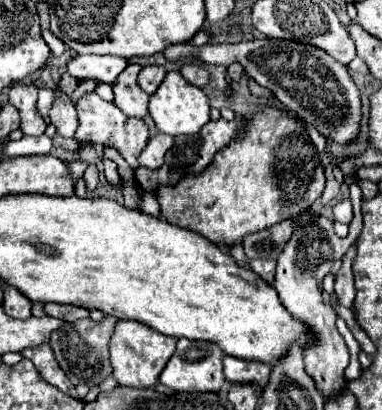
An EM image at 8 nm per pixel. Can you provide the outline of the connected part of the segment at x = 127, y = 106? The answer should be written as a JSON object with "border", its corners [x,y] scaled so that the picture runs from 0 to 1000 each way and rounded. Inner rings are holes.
{"border":[[[361,154],[335,159],[314,178],[309,198],[298,202],[298,232],[304,232],[298,256],[314,261],[330,280],[361,285],[361,290],[387,280],[387,241],[393,241],[393,232],[382,232],[356,202],[366,168],[372,168],[372,159],[361,159]]]}

